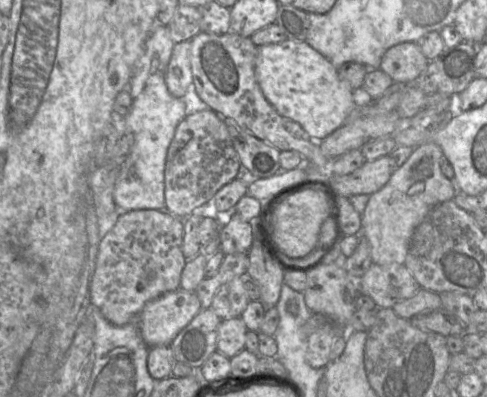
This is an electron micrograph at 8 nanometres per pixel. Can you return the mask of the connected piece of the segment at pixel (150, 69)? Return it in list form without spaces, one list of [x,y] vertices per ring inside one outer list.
[[[155,24],[128,86],[133,103],[129,114],[122,118],[125,130],[134,136],[134,143],[119,168],[114,186],[114,201],[121,211],[163,209],[165,206],[166,156],[178,124],[186,117],[183,97],[173,96],[165,82],[174,46],[169,25]]]

